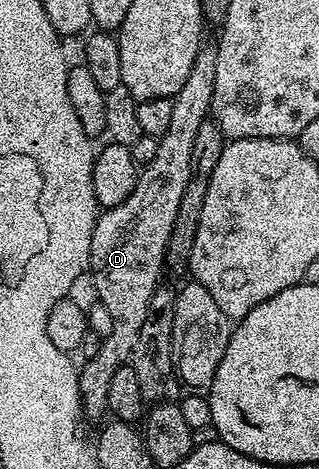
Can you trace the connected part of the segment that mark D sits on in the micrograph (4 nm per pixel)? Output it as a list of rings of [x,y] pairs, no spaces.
[[[201,43],[198,58],[194,58],[194,66],[186,78],[186,86],[182,86],[182,90],[178,90],[178,94],[172,97],[174,111],[170,117],[170,127],[166,130],[166,134],[158,138],[160,141],[158,154],[154,154],[154,159],[139,169],[130,198],[118,202],[118,206],[103,209],[96,218],[94,234],[90,238],[88,268],[90,276],[92,272],[92,284],[96,287],[95,299],[102,306],[106,306],[106,311],[110,313],[110,319],[114,322],[114,330],[110,330],[110,334],[99,341],[100,349],[93,354],[92,360],[85,362],[84,368],[82,364],[79,369],[82,408],[87,419],[89,416],[90,419],[96,420],[108,412],[110,378],[114,378],[114,370],[131,361],[132,347],[138,339],[138,330],[142,330],[142,322],[146,322],[146,310],[150,310],[150,298],[161,283],[160,271],[163,273],[166,268],[164,255],[170,242],[170,230],[174,230],[174,218],[178,218],[178,205],[182,203],[182,194],[186,194],[186,186],[192,177],[194,137],[197,136],[198,129],[209,119],[212,111],[214,70],[218,70],[218,50],[215,43],[208,43]]]

